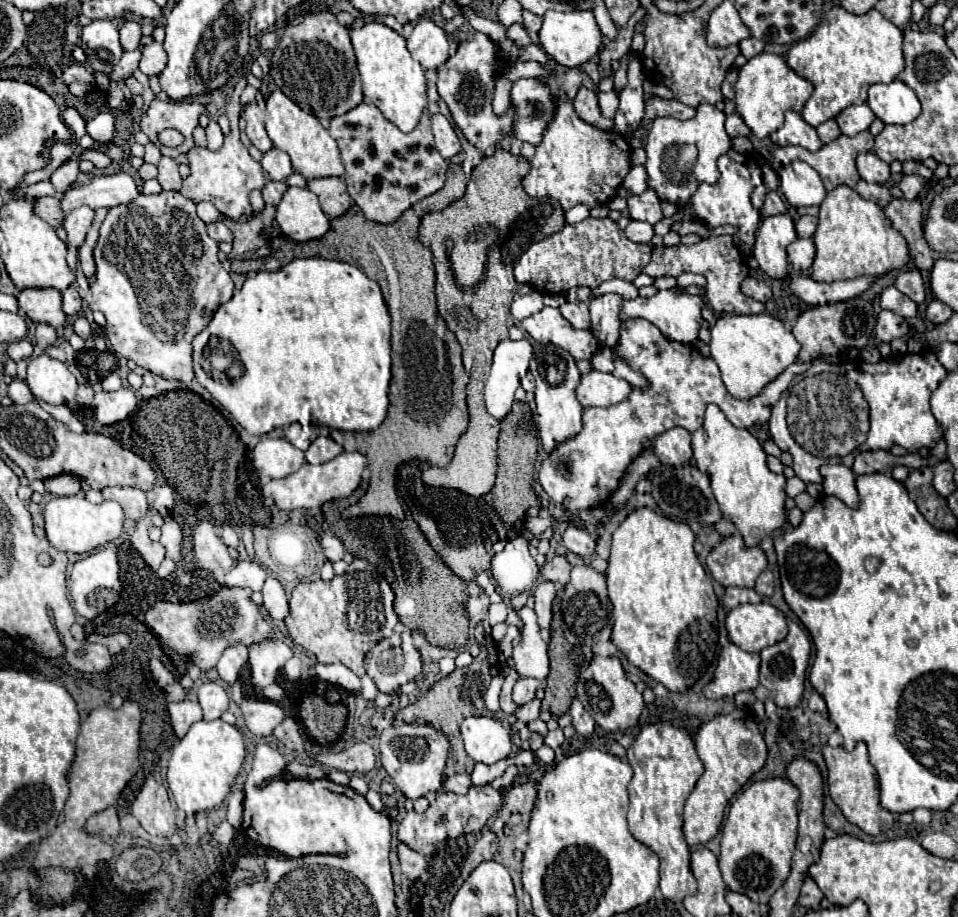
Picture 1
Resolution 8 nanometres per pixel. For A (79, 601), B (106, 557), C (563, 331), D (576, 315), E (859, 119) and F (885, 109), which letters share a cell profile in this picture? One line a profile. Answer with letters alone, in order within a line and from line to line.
A B
C
D
E
F

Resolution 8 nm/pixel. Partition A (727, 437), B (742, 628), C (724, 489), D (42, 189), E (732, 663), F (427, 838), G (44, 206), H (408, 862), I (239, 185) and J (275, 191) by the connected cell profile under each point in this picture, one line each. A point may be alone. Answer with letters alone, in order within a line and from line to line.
A C
B
D
E
F
G
H
I
J

